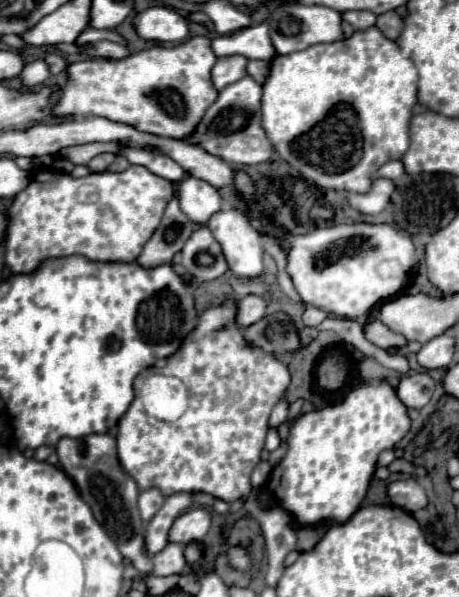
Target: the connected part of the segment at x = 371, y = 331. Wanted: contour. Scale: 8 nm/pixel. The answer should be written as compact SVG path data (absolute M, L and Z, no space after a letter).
M379 319L365 323L363 335L365 335L365 339L369 339L371 343L375 343L381 349L393 349L393 347L399 349L407 343L407 339L401 339L401 335L393 335L393 331L389 331Z

